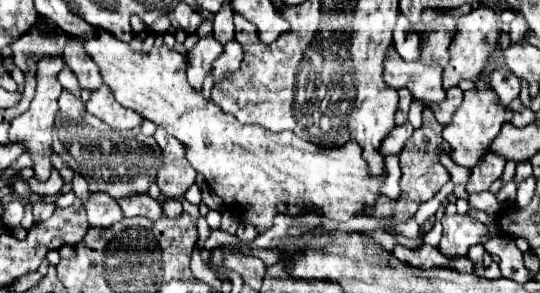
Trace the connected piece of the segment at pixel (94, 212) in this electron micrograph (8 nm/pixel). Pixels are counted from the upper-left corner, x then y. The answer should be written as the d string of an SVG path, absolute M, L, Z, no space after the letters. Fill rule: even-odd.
M104 192L90 196L90 200L86 204L86 212L88 212L90 226L96 226L96 228L110 228L112 224L116 224L124 218L118 202Z

